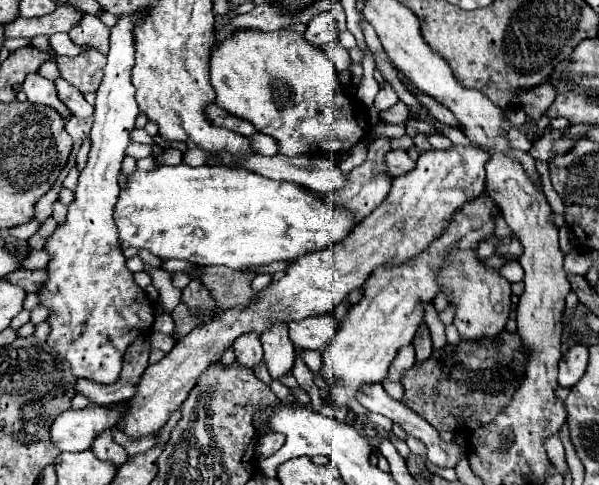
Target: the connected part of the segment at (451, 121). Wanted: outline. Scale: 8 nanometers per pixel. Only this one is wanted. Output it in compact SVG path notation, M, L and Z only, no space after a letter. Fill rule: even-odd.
M418 94L416 96L422 104L426 104L428 106L428 110L432 112L432 116L438 120L438 122L442 122L442 124L448 124L448 126L458 126L458 120L454 118L454 114L446 108L446 106L442 106L438 100L434 100L432 96L428 96L428 94Z

